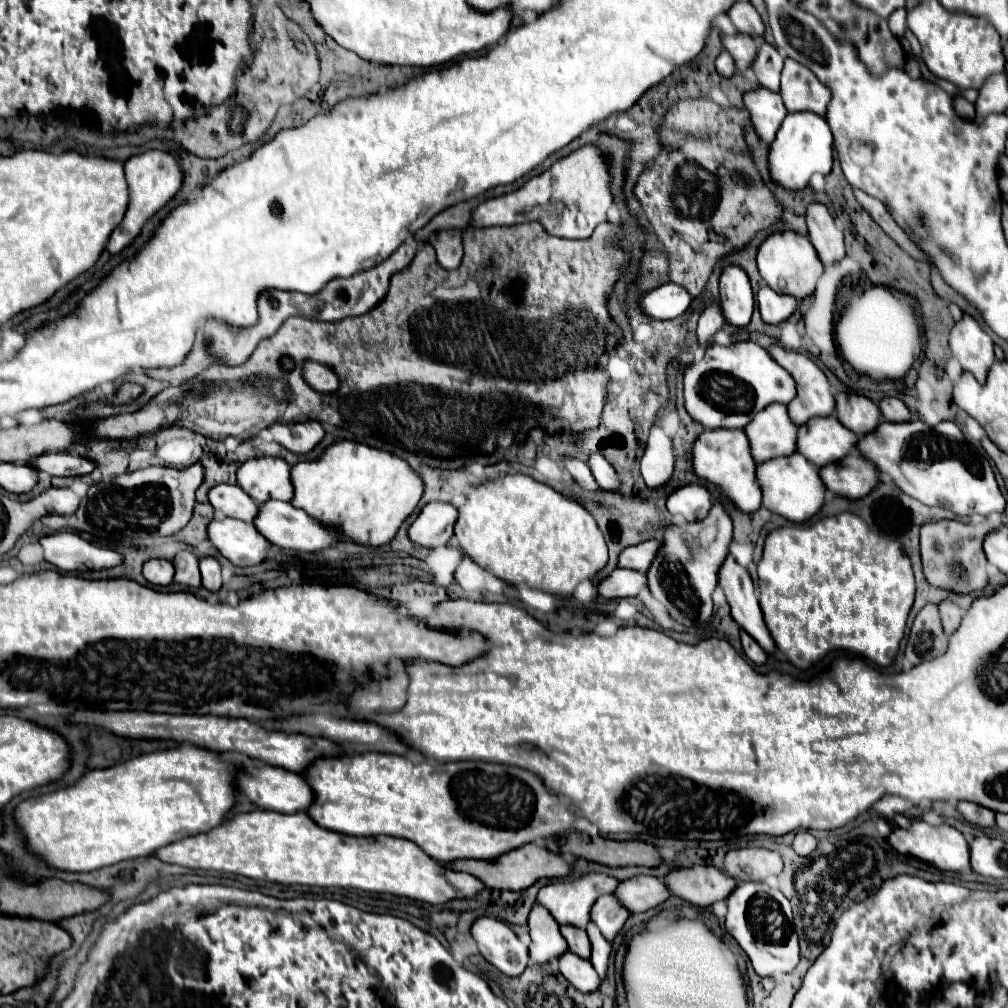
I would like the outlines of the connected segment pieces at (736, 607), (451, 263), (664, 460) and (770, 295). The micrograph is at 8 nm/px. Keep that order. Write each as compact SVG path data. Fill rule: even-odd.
M733 554L725 560L725 564L721 564L719 586L727 596L727 602L731 606L731 616L735 618L735 622L743 630L747 630L765 648L765 652L773 652L775 642L769 636L769 630L763 622L751 574L735 560Z
M443 230L432 234L428 243L435 249L439 264L446 270L460 266L464 250L461 230Z
M651 426L651 434L641 458L641 474L649 488L663 486L673 474L673 446L671 438L657 426Z
M763 286L757 292L757 306L767 324L779 324L795 312L797 300L789 294L779 294L773 288Z

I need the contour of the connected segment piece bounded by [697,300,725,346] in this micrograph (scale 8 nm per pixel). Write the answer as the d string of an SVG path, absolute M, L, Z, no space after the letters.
M713 300L711 304L705 306L705 310L701 312L701 318L699 318L699 326L697 326L699 344L703 346L711 338L711 334L721 330L723 322L725 322L725 318L721 318L721 310L717 308L717 300Z

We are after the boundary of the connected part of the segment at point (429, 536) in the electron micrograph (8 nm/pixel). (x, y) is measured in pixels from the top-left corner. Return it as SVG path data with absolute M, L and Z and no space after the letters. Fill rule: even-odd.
M429 502L409 526L409 540L425 548L445 546L453 534L455 518L457 510L451 504Z

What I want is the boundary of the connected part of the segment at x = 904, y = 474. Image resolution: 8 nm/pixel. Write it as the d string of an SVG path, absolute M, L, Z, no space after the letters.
M917 418L905 424L881 420L877 432L859 438L855 450L873 462L881 474L889 476L897 488L927 506L939 506L957 516L987 516L991 512L1003 512L1005 508L1005 498L999 492L987 454L967 442L953 422L945 422L945 432L935 432Z

